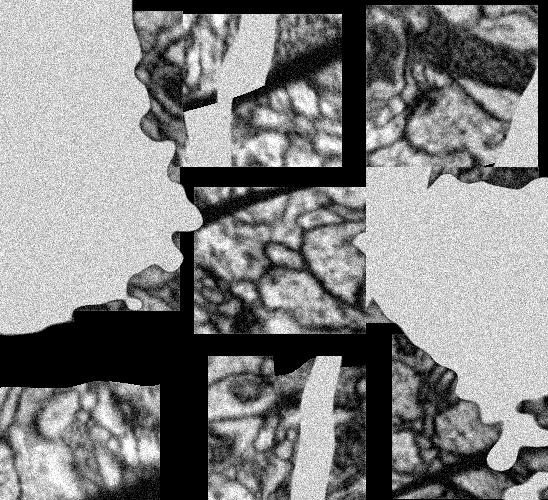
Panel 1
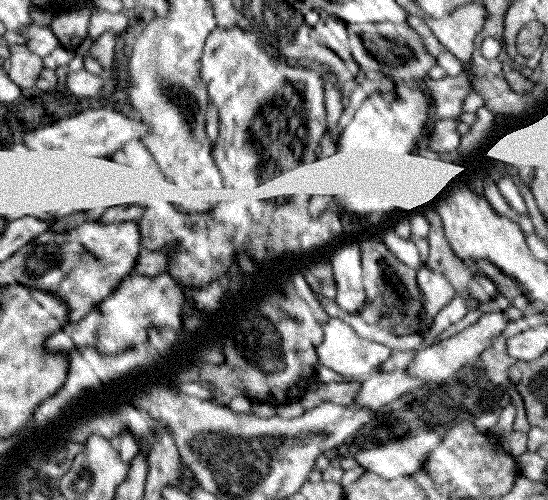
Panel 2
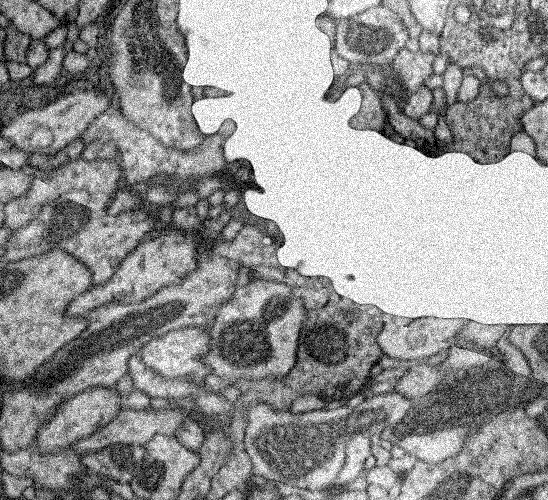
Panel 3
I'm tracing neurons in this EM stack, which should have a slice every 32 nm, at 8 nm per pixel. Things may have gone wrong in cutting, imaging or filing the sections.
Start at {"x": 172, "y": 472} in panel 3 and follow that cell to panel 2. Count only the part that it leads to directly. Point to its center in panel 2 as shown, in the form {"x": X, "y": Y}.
{"x": 95, "y": 480}

